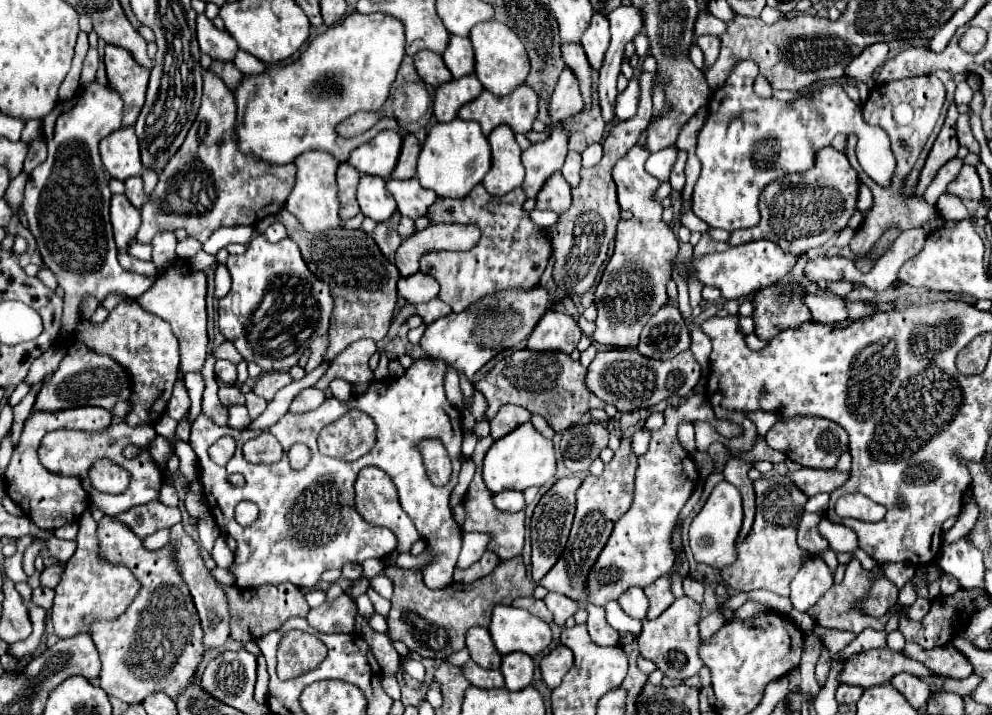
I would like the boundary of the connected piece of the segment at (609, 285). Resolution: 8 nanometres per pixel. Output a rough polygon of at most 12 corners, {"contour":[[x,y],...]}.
{"contour":[[645,133],[613,169],[615,253],[593,341],[635,349],[667,303],[677,239],[653,201]]}

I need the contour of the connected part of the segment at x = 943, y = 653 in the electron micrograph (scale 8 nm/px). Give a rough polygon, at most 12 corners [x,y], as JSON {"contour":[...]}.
{"contour":[[907,643],[907,657],[941,677],[965,679],[973,673],[953,645],[923,649]]}

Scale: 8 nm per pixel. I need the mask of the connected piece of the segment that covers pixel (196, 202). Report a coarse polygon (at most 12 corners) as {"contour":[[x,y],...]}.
{"contour":[[203,71],[201,109],[143,205],[135,241],[255,225],[295,165],[239,153],[231,89]]}

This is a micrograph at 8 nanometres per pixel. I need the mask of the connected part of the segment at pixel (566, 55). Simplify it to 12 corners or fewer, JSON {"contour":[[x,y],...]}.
{"contour":[[563,45],[563,61],[575,71],[583,111],[591,109],[591,65],[581,45]]}

